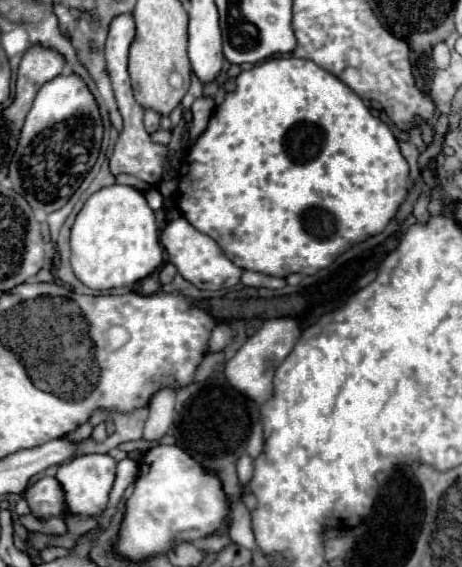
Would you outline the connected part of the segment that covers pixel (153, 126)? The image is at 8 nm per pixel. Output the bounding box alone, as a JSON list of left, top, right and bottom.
[144,109,160,133]

